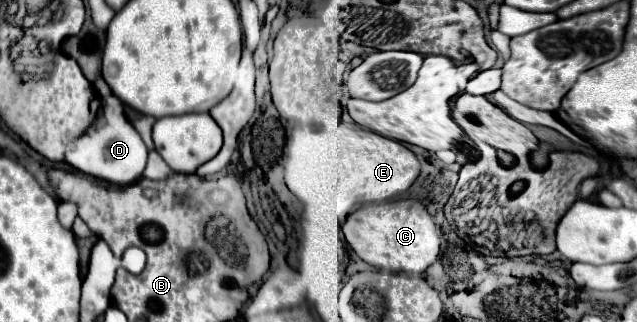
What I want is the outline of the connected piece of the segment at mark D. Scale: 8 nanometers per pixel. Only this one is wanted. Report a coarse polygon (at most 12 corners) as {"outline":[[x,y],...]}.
{"outline":[[115,95],[69,139],[65,163],[127,187],[149,151]]}

